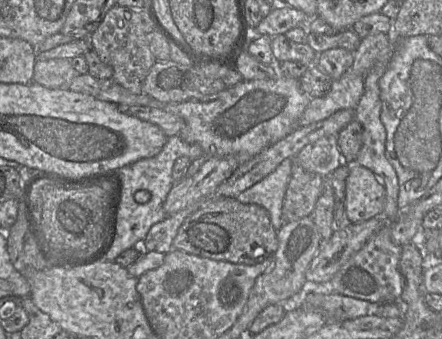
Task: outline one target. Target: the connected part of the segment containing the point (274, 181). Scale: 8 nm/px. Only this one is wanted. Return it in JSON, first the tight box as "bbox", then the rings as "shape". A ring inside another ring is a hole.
{"bbox":[236,158,292,231],"shape":[[[287,158],[272,173],[241,192],[236,199],[244,204],[257,204],[265,208],[273,227],[279,231],[283,226],[282,209],[291,173],[292,159]]]}

